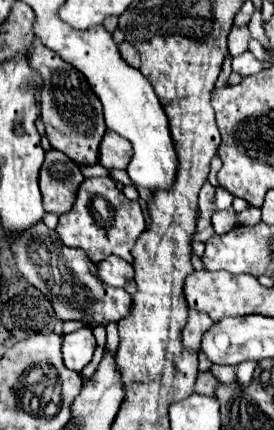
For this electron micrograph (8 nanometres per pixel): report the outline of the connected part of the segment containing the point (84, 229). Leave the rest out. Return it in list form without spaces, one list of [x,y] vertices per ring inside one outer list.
[[[110,176],[86,178],[78,188],[78,196],[72,210],[62,214],[56,226],[60,240],[70,248],[82,248],[94,264],[98,264],[110,254],[116,254],[122,260],[132,262],[132,246],[144,230],[146,226],[140,204],[128,200],[122,194],[122,190],[116,188],[116,182]]]

